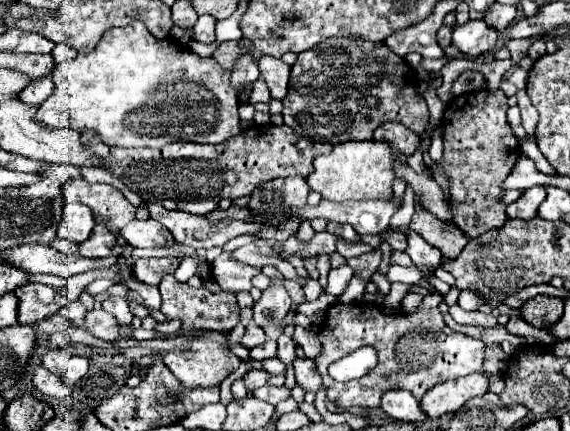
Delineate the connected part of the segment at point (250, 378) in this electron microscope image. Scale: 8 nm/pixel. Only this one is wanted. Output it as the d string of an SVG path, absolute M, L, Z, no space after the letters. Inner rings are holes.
M250 370L244 376L244 386L248 388L248 392L262 386L284 386L284 376L282 374L274 376L274 374L268 374L266 370Z

